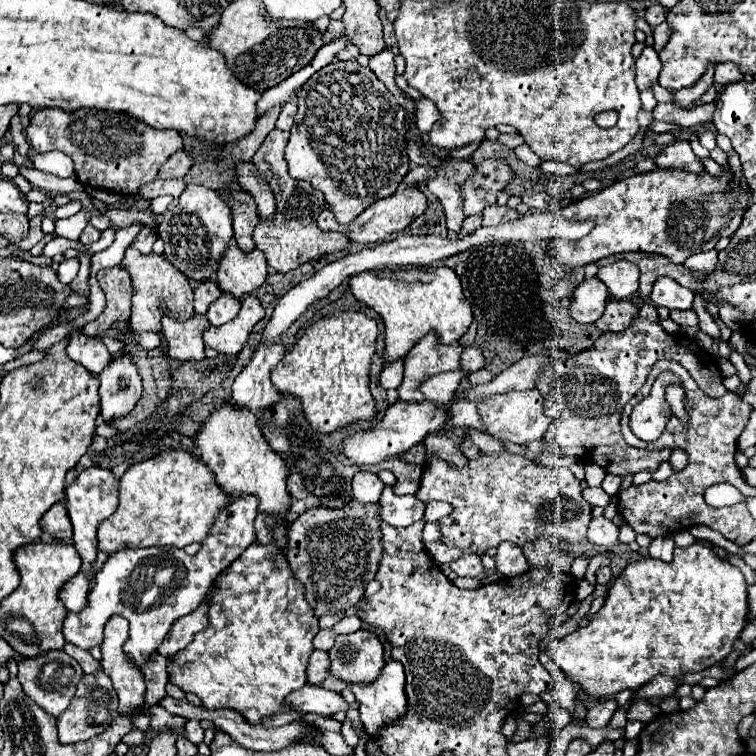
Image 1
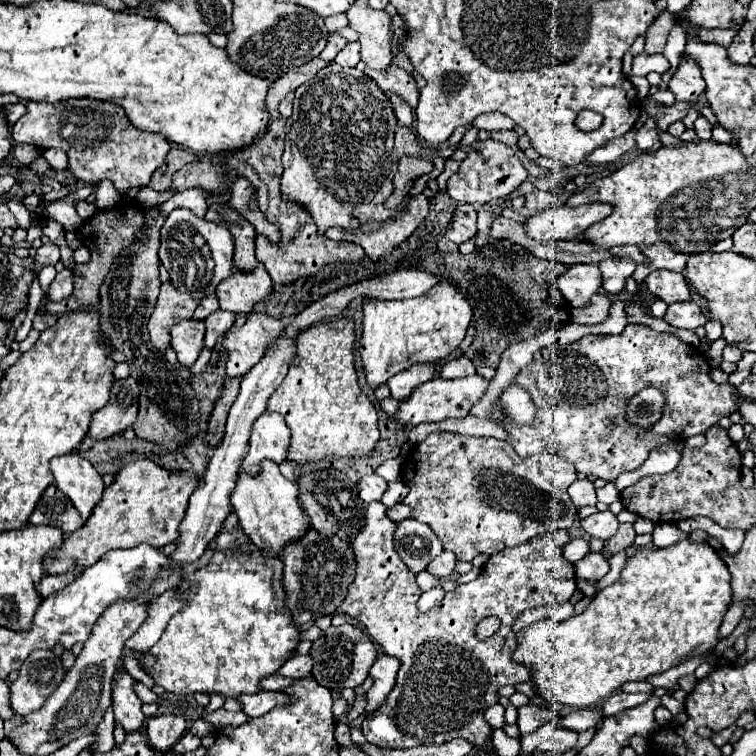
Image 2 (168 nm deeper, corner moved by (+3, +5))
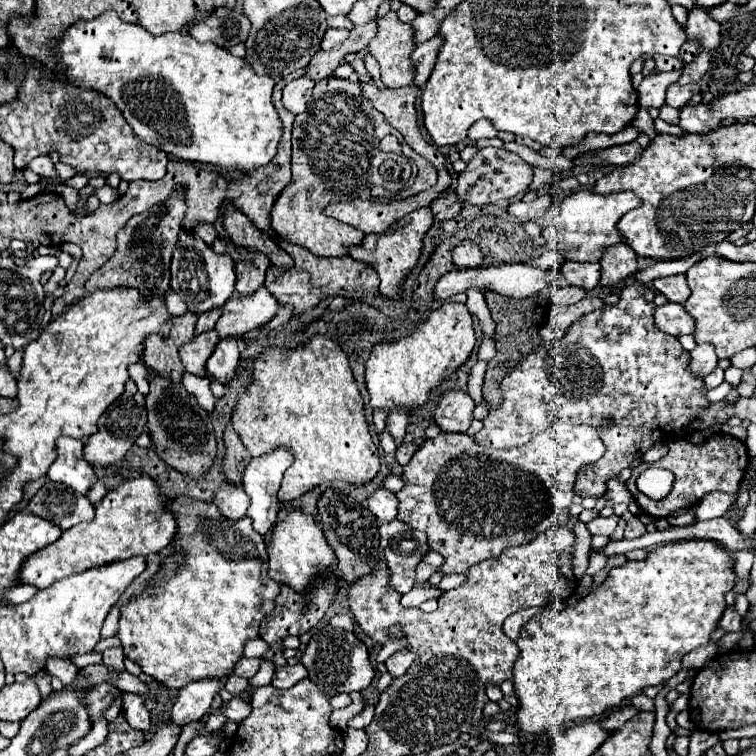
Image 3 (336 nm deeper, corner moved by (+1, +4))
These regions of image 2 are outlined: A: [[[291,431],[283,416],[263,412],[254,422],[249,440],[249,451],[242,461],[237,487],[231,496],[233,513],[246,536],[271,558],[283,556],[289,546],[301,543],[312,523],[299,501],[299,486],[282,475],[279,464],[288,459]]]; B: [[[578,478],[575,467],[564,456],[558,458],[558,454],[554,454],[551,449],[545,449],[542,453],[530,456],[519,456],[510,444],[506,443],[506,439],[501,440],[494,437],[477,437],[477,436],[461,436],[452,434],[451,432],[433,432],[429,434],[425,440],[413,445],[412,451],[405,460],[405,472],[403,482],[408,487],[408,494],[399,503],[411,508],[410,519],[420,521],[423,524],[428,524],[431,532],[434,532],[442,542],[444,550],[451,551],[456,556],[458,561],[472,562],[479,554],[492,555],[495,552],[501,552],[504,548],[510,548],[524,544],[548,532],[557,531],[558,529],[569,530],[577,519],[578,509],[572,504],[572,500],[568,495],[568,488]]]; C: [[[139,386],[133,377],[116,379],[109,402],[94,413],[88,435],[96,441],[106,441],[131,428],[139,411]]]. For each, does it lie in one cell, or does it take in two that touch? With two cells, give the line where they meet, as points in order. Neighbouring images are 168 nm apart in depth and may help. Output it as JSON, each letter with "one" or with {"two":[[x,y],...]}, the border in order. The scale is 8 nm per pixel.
{"A":{"two":[[278,464],[265,460],[260,465],[260,473],[257,475],[250,475],[241,471]]},"B":"one","C":"one"}

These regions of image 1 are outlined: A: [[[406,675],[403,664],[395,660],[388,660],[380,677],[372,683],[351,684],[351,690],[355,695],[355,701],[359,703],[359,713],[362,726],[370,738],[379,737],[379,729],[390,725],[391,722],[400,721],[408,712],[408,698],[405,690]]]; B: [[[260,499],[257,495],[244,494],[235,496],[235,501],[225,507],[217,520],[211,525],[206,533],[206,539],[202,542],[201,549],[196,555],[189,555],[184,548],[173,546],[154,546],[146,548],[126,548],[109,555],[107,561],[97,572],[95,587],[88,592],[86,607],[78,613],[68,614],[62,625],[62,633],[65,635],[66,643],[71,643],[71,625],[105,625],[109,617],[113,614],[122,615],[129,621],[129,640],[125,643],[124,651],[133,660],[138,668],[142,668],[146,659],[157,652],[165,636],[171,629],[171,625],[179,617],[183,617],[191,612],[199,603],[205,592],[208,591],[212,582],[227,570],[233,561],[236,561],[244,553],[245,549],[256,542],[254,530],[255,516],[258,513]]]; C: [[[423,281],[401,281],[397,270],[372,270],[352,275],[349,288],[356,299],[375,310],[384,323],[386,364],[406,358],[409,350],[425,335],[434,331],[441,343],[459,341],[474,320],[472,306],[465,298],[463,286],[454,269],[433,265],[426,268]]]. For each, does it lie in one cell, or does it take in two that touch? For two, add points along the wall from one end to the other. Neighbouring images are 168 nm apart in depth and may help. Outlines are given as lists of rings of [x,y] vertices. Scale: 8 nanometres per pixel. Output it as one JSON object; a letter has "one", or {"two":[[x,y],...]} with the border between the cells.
{"A":"one","B":"one","C":"one"}

